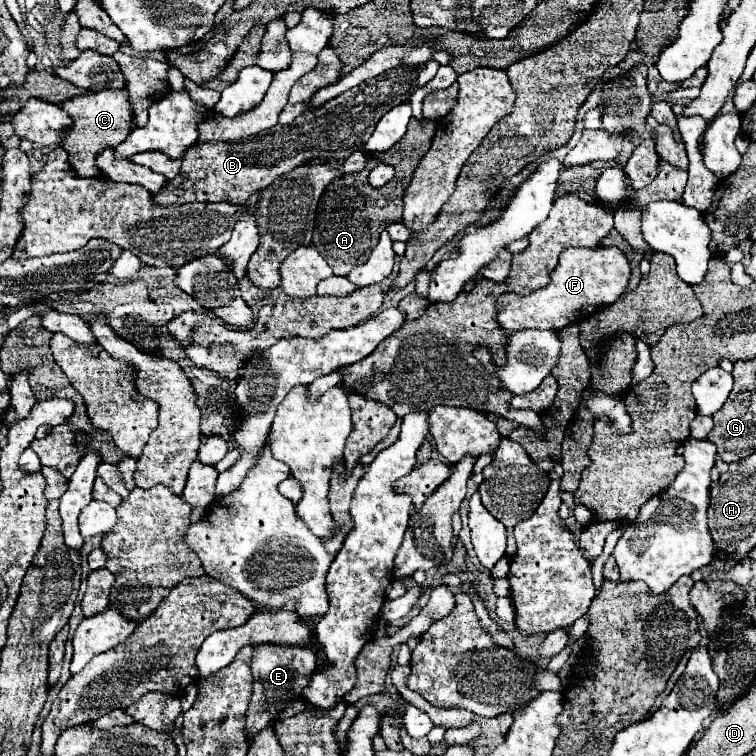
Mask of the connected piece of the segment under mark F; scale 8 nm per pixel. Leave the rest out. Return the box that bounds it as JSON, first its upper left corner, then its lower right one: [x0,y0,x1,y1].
[497,247,629,331]

